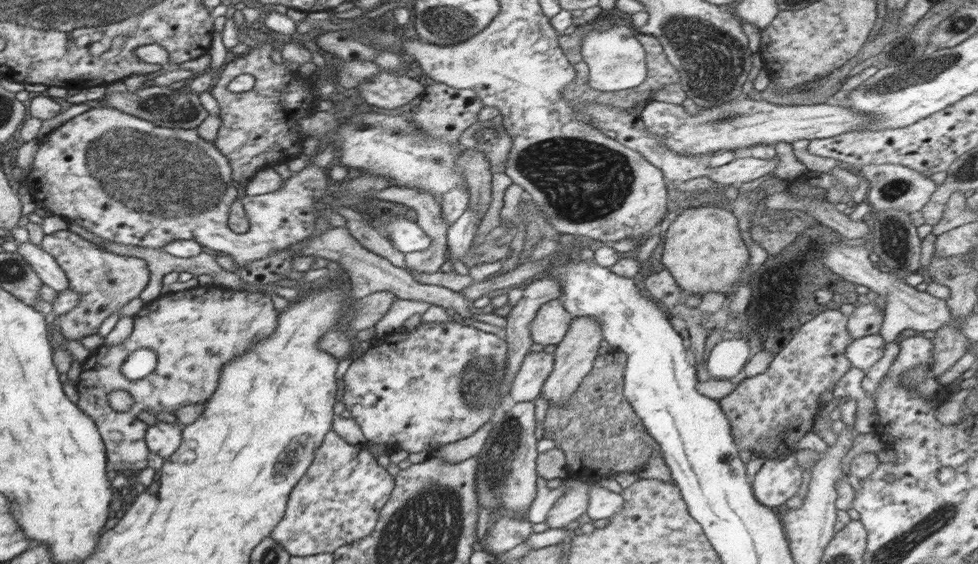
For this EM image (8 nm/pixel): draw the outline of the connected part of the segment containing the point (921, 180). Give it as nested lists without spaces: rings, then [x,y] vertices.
[[[865,164],[856,171],[861,177],[868,180],[870,187],[866,194],[866,202],[872,204],[874,210],[884,208],[900,209],[904,212],[916,212],[930,200],[933,192],[938,188],[936,183],[921,172],[907,166],[892,164]]]

